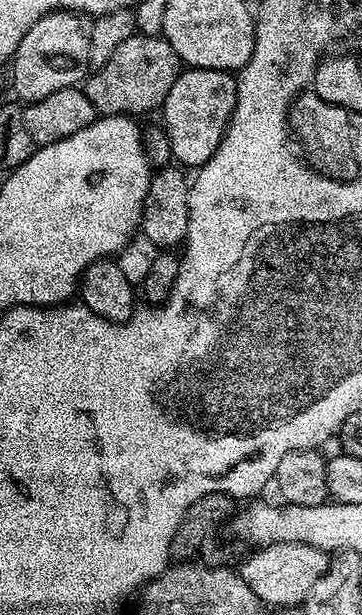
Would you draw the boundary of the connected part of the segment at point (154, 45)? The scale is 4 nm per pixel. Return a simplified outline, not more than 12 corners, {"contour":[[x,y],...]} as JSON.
{"contour":[[136,32],[85,79],[99,115],[161,107],[182,63]]}

